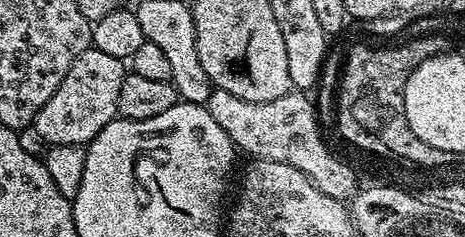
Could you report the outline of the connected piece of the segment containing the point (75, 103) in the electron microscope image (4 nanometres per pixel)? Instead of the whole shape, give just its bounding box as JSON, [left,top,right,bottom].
[32,47,128,146]

